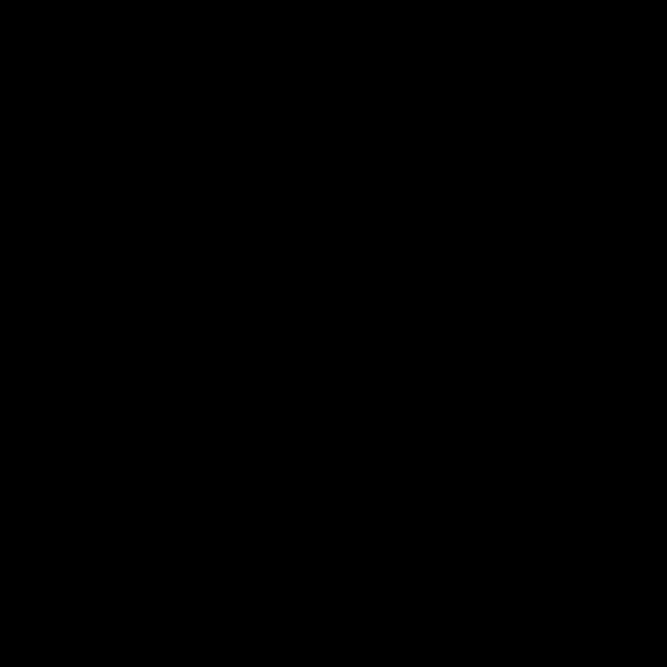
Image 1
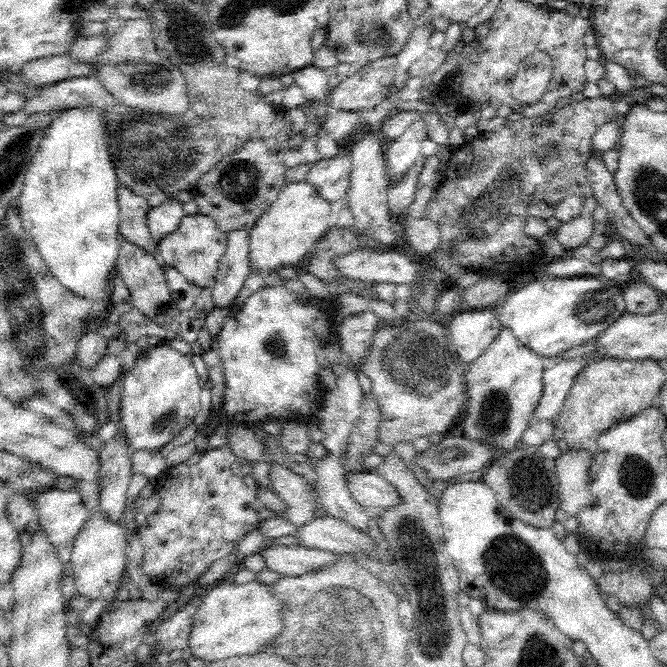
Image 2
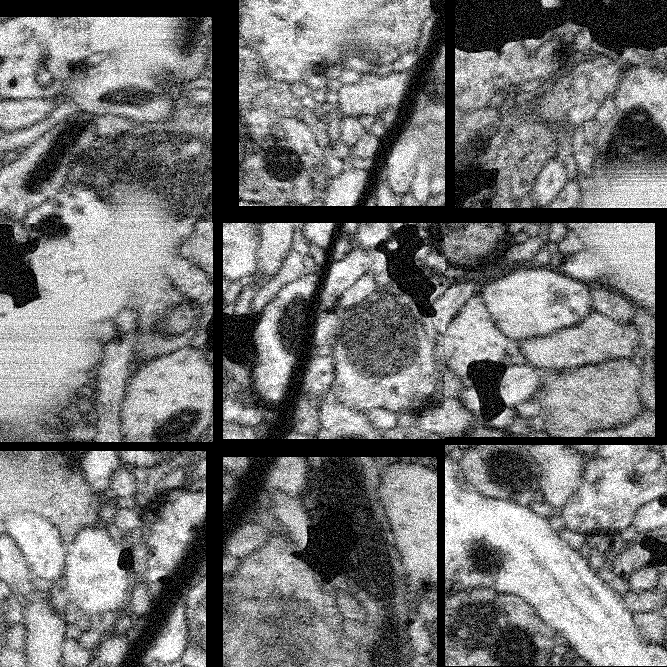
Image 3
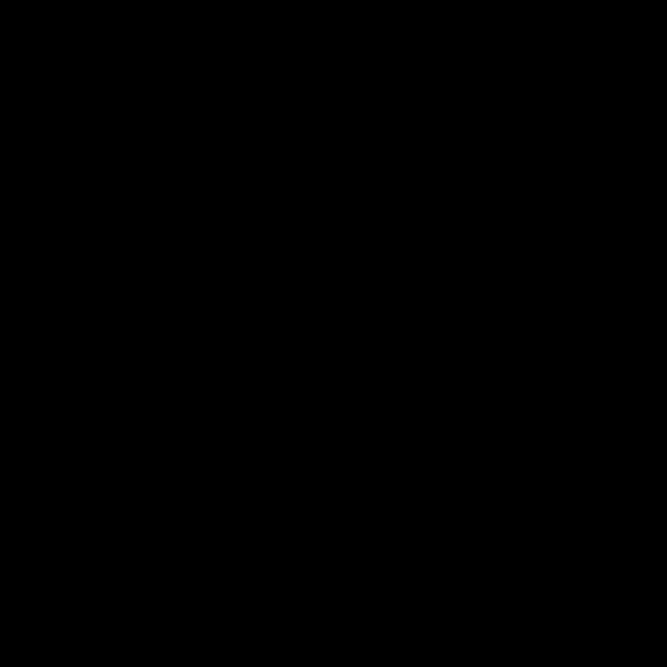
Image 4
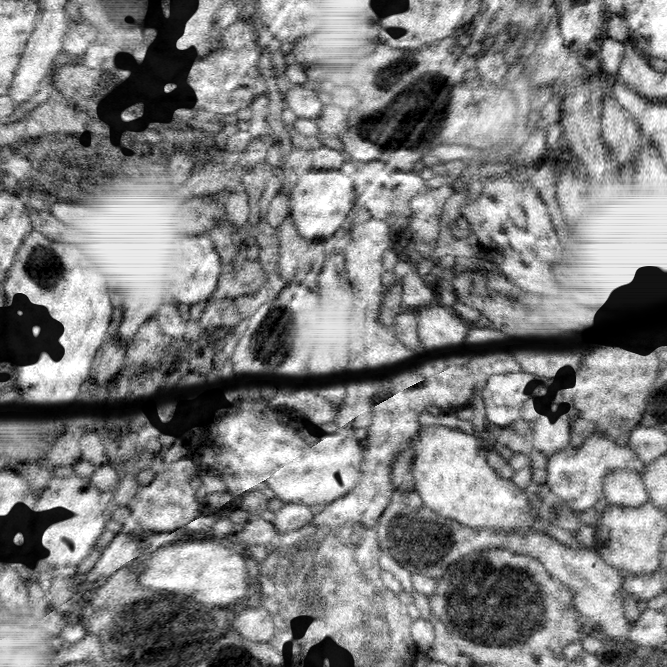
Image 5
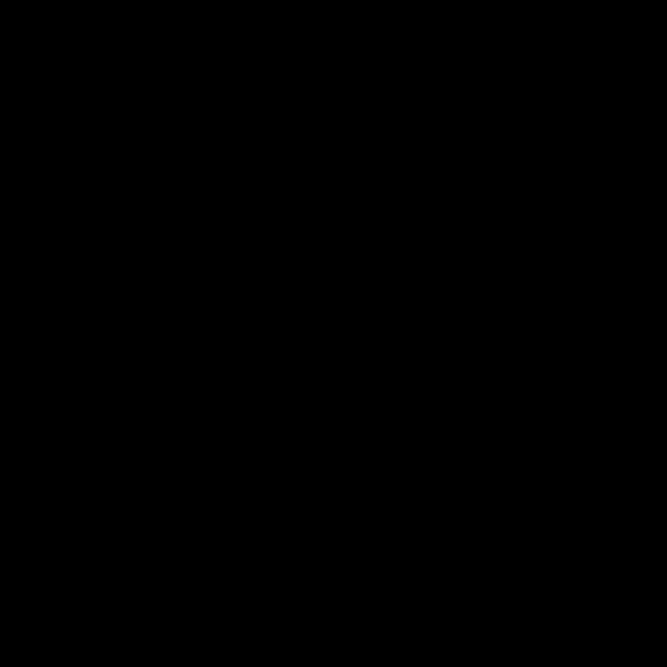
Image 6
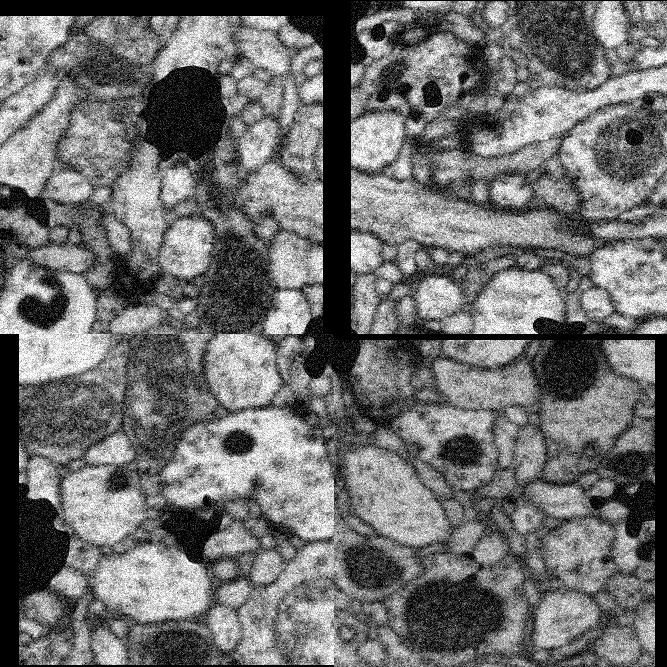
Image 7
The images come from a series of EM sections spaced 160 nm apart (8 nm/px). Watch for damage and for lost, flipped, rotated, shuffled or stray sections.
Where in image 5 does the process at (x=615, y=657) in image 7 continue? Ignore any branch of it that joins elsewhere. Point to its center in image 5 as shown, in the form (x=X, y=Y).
(x=650, y=631)

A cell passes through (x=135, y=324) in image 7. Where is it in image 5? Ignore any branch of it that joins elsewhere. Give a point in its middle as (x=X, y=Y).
(x=110, y=357)

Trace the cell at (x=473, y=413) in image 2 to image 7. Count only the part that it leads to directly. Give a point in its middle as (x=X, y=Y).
(x=521, y=314)

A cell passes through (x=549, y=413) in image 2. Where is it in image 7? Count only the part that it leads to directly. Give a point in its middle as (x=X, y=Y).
(x=460, y=444)

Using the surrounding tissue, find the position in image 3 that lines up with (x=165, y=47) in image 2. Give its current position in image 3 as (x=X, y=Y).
(x=166, y=74)

